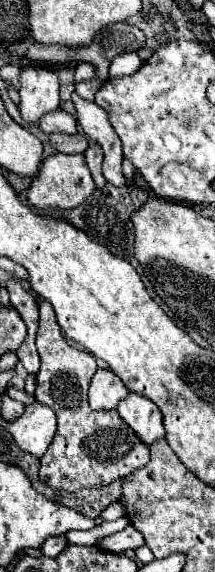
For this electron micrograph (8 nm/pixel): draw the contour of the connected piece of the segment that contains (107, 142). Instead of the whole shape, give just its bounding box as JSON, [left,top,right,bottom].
[74,101,124,185]

